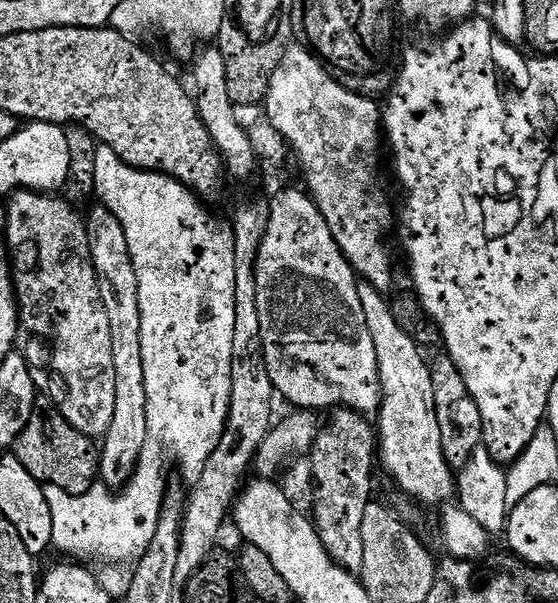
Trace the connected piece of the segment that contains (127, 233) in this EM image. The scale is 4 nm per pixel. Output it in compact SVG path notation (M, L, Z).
M99 146L96 153L96 185L94 186L97 198L101 206L104 206L120 221L124 229L124 237L128 237L128 253L132 257L132 265L136 271L136 289L138 290L138 301L140 303L140 357L144 363L144 393L146 394L146 413L148 419L148 435L144 441L144 449L138 458L138 464L134 470L134 475L126 482L125 487L115 493L105 485L96 485L88 493L83 495L72 495L64 501L62 490L59 487L47 486L46 497L48 506L52 511L52 543L53 550L63 551L63 556L73 557L78 561L90 561L86 559L99 559L102 563L127 563L133 564L139 560L149 545L152 544L152 537L156 536L157 521L160 520L162 502L168 486L166 474L170 471L170 466L175 463L178 471L183 475L181 478L187 484L194 482L204 473L204 465L208 465L208 457L216 449L220 437L226 428L228 421L228 409L230 408L230 398L232 397L232 337L236 330L236 257L234 256L234 228L229 222L221 223L218 219L213 219L205 211L203 200L199 199L193 191L189 191L175 179L168 178L167 175L159 175L157 171L140 171L123 163L112 149Z

